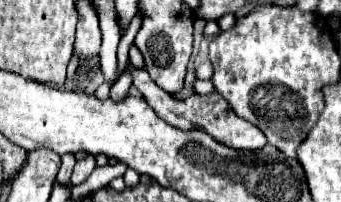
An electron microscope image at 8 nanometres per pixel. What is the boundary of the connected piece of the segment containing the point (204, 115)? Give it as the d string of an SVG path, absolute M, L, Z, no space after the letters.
M127 62L125 70L123 72L129 72L131 78L133 78L133 86L139 88L139 92L145 96L147 104L157 112L157 116L161 116L165 122L169 122L171 126L177 126L177 128L185 128L185 130L191 130L191 128L203 128L205 132L209 132L215 140L231 146L231 148L237 148L237 150L257 150L257 148L263 148L267 144L265 140L265 134L251 122L239 118L229 102L217 94L217 92L211 92L209 96L201 96L201 94L191 94L189 98L185 100L173 100L165 90L161 90L151 78L147 72L143 70L137 70L135 66L131 66L131 62Z

